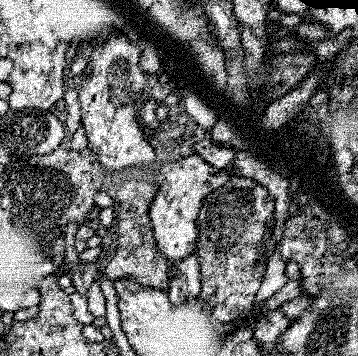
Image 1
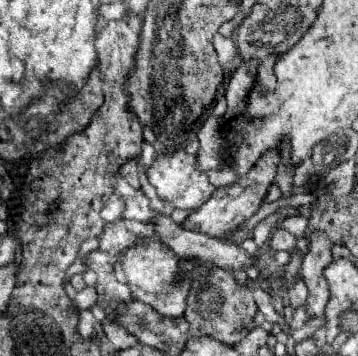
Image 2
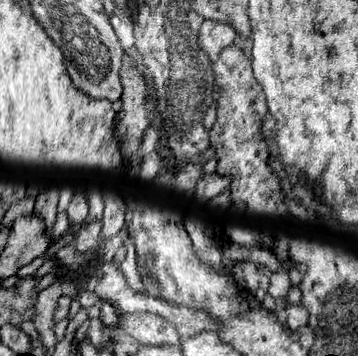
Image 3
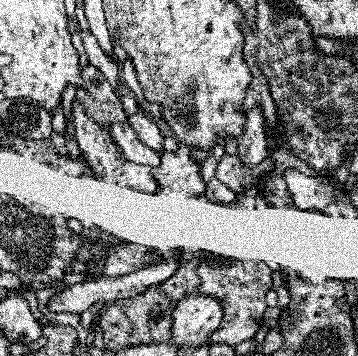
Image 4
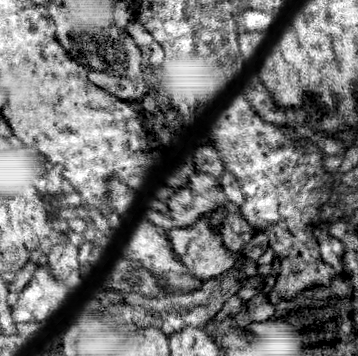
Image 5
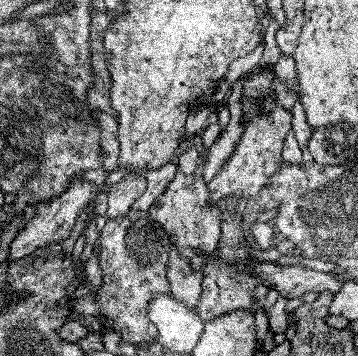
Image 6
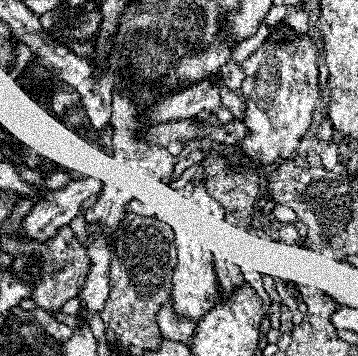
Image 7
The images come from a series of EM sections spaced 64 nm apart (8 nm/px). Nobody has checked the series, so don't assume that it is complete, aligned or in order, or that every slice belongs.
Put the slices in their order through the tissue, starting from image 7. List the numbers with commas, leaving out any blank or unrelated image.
7, 1, 6, 4, 2, 5, 3

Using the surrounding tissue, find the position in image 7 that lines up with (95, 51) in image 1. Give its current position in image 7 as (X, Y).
(293, 63)

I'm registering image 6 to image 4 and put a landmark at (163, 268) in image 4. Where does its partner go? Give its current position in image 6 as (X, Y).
(195, 248)

